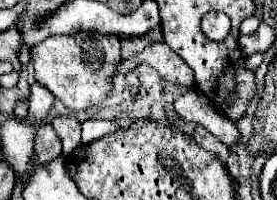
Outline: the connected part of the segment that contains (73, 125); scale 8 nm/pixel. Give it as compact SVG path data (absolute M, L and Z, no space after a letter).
M62 115L62 117L56 117L52 121L52 127L54 127L54 131L58 133L58 137L61 139L62 153L65 156L70 156L74 149L78 149L82 145L80 143L82 127L77 119Z

